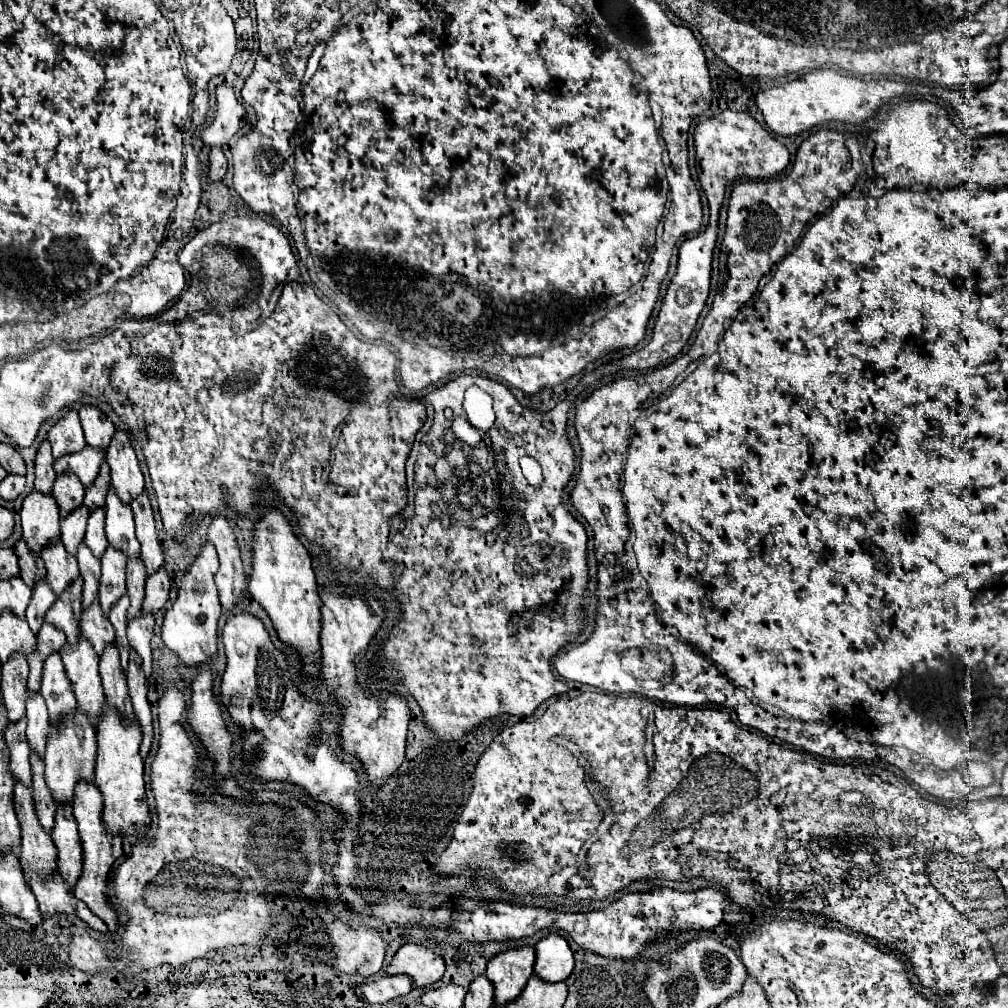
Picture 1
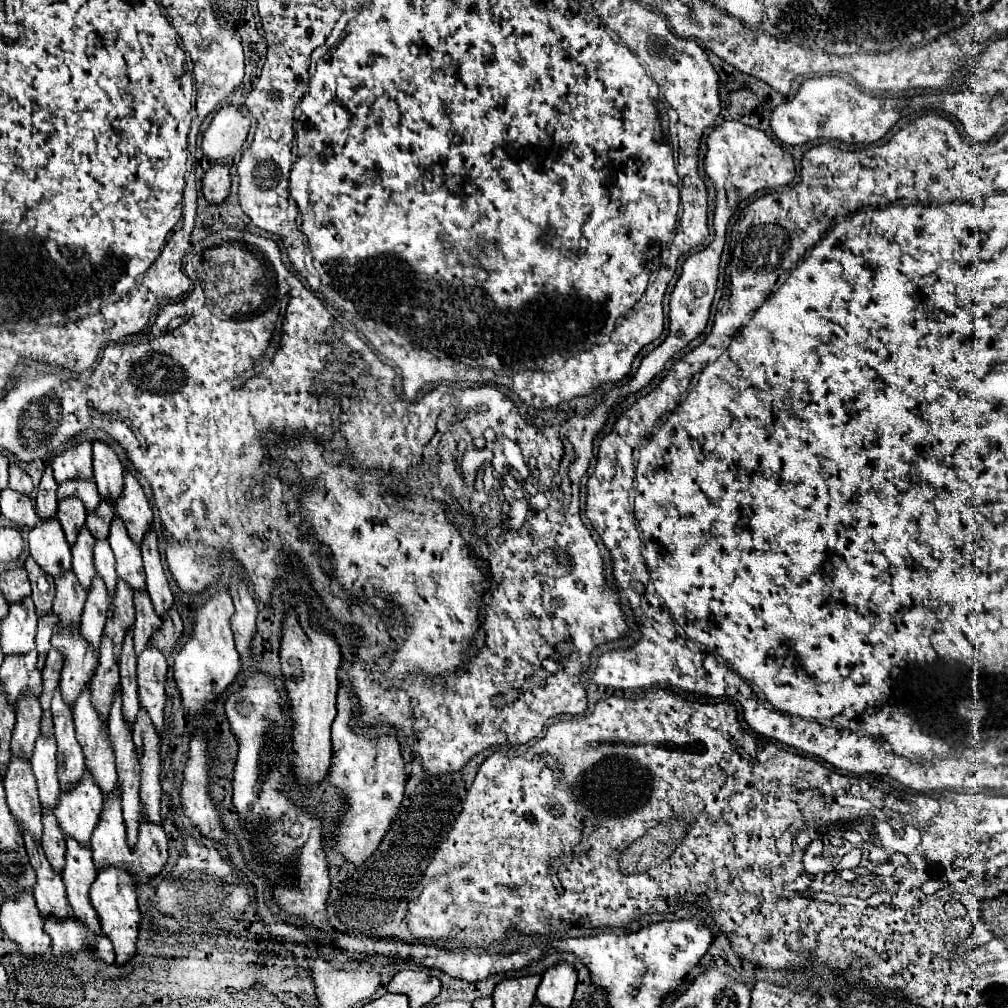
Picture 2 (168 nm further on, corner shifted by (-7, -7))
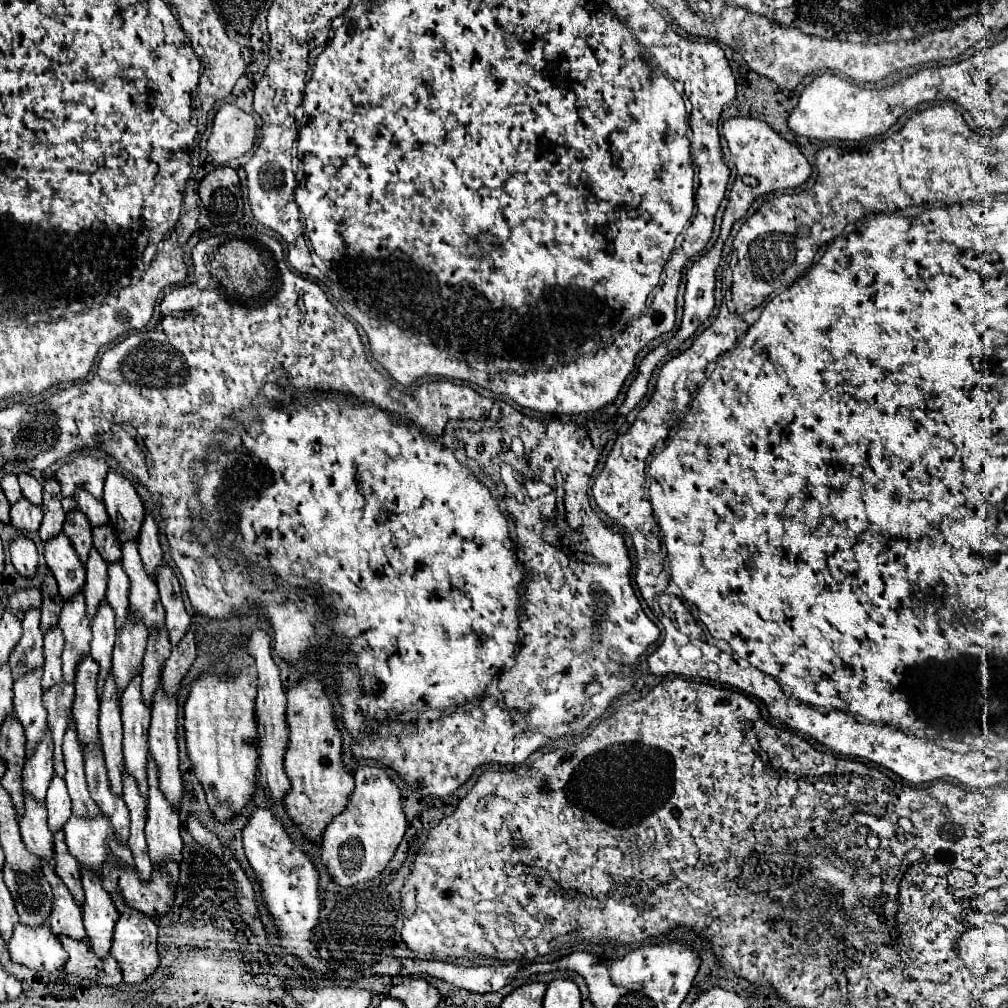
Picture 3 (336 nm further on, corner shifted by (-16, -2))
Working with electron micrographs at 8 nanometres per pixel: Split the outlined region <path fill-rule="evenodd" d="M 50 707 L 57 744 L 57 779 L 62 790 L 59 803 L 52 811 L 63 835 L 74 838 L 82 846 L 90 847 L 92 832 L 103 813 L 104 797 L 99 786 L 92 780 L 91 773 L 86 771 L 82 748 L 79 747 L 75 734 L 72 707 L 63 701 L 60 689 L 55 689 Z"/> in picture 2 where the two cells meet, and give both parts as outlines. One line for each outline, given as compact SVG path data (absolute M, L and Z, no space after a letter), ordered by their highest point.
M55 689L50 707L57 744L57 779L60 789L68 792L83 779L84 756L75 734L72 707L63 701L60 689Z
M85 771L75 788L61 792L59 803L52 811L63 835L90 847L92 832L99 823L103 807L103 794L91 773Z

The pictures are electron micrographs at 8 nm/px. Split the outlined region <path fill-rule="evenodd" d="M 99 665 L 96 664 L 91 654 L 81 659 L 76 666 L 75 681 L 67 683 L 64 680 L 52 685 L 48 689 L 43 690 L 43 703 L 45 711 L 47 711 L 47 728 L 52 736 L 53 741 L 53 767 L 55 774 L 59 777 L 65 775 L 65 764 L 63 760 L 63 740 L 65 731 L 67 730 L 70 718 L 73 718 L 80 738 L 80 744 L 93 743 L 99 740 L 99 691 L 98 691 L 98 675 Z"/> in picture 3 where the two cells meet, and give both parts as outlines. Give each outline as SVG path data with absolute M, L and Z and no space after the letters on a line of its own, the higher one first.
M91 654L83 657L76 666L71 718L83 746L99 740L99 669Z
M64 680L43 690L43 703L47 711L47 728L53 741L53 767L59 777L65 775L63 760L63 740L69 720L72 716L72 704L75 697L74 682Z

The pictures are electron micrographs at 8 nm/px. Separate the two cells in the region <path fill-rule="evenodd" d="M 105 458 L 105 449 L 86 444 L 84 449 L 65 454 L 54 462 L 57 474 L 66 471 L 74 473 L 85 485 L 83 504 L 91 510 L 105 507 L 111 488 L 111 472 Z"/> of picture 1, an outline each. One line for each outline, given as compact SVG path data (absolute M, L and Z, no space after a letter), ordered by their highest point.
M84 446L84 449L75 453L68 453L54 462L54 471L57 474L66 471L77 475L78 479L85 485L85 488L92 485L97 477L100 466L106 458L105 449Z
M104 460L104 463L100 466L95 481L92 485L85 488L83 504L91 510L99 507L105 507L107 493L110 488L111 472L108 462Z

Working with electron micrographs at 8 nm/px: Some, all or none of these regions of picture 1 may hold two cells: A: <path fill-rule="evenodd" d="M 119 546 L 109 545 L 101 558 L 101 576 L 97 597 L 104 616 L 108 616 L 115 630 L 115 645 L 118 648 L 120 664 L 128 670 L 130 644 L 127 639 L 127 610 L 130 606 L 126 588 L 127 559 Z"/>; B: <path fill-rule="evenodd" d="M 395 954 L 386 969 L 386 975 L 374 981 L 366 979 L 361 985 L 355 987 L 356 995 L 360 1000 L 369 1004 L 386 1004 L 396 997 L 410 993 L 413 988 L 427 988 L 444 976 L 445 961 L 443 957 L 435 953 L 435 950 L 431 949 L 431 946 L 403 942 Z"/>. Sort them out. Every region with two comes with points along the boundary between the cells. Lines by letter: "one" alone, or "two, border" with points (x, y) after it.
A: two, border (126, 594), (123, 594), (111, 606), (107, 612), (108, 615)
B: two, border (386, 974), (405, 973), (412, 980), (415, 987)

